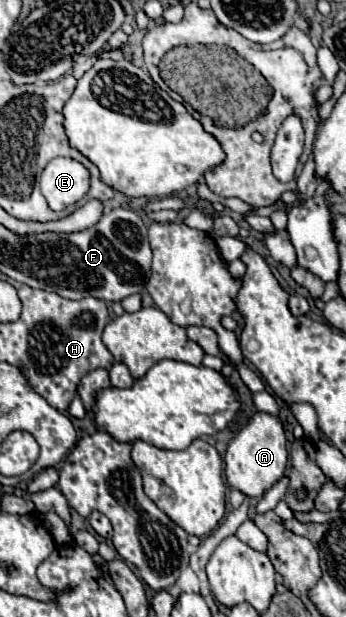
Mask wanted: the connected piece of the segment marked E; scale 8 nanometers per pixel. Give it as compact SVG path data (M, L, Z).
M55 157L45 165L39 187L47 205L53 211L63 211L87 195L89 171L75 159Z

